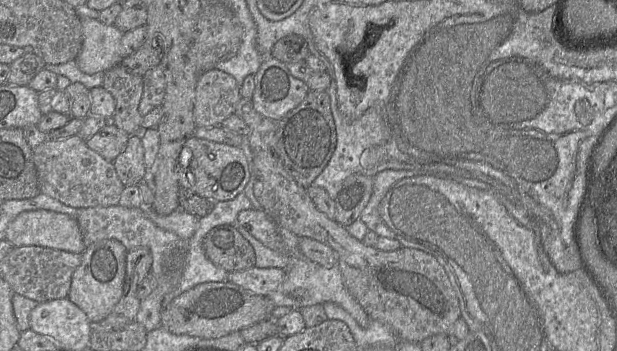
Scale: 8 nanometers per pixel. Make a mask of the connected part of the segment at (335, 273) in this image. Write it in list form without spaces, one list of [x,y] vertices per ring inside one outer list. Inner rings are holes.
[[[308,259],[293,260],[285,269],[286,279],[277,290],[266,297],[275,307],[287,306],[300,310],[303,307],[333,302],[346,310],[362,328],[370,325],[372,319],[347,290],[338,266],[323,267]]]

